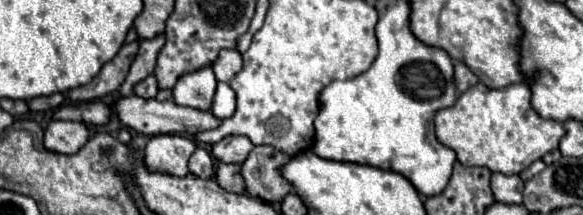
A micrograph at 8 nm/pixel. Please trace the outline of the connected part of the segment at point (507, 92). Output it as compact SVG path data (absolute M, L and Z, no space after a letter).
M478 82L474 88L468 88L464 94L460 94L460 98L456 100L452 108L444 108L436 112L434 126L436 126L436 138L444 146L452 148L462 164L486 166L492 172L502 172L502 174L518 174L526 170L532 162L540 160L544 154L558 148L558 142L562 140L562 136L566 136L566 130L562 128L560 122L546 120L532 110L530 88L526 84L510 84L510 86L494 90Z

